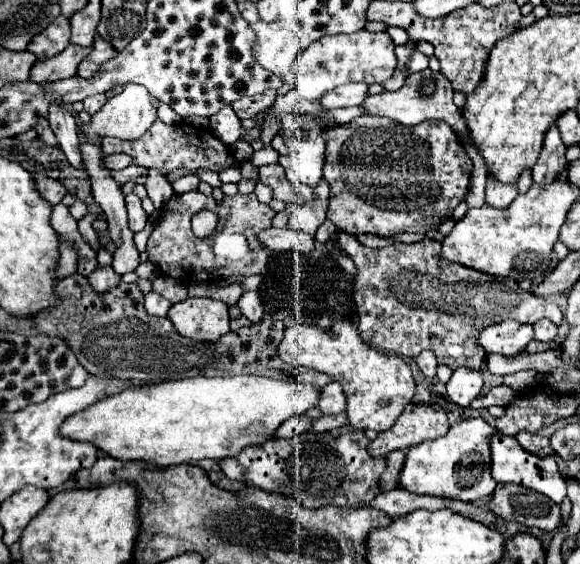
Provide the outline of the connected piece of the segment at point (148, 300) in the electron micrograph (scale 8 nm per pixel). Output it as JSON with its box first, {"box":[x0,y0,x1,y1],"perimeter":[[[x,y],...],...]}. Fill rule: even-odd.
{"box":[145,293,171,317],"perimeter":[[[147,293],[145,295],[145,311],[149,313],[149,315],[157,315],[157,317],[165,317],[167,315],[167,311],[169,311],[169,307],[171,307],[171,303],[165,299],[165,297],[161,297],[159,293]]]}

